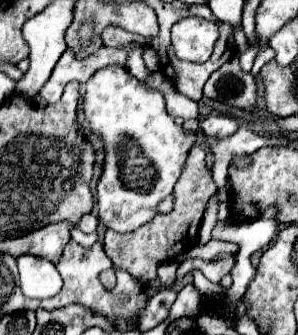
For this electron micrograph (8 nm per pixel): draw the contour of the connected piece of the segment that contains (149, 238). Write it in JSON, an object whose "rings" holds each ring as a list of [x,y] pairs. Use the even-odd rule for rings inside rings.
{"rings":[[[202,145],[192,147],[186,167],[174,187],[174,209],[168,215],[158,215],[154,221],[150,221],[148,225],[144,225],[132,233],[116,233],[112,229],[106,231],[104,249],[116,267],[126,269],[130,275],[134,275],[138,279],[154,279],[160,263],[172,261],[178,253],[188,251],[190,247],[196,245],[204,205],[206,205],[208,197],[218,191],[218,187],[212,183],[212,173],[206,167],[204,157],[206,157],[206,153],[204,153]]]}

